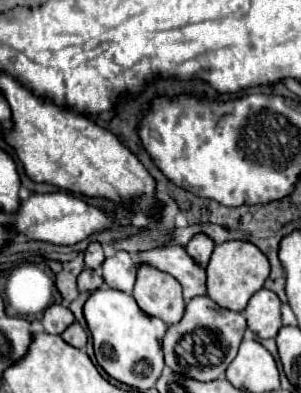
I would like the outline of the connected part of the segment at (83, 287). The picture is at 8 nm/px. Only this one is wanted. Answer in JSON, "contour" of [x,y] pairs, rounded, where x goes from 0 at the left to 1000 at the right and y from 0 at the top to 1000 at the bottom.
{"contour":[[[282,682],[262,707],[256,707],[256,728],[269,743],[309,743],[322,733],[336,733],[349,723],[342,702],[329,687],[302,687],[302,682]]]}

